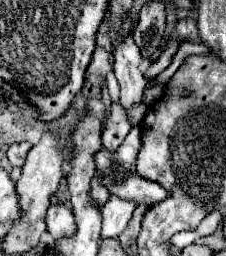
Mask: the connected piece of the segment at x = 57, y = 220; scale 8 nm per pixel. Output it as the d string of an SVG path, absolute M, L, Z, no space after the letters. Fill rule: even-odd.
M51 204L47 210L47 230L51 232L51 236L63 238L73 234L75 230L75 222L73 222L73 214L65 204Z

